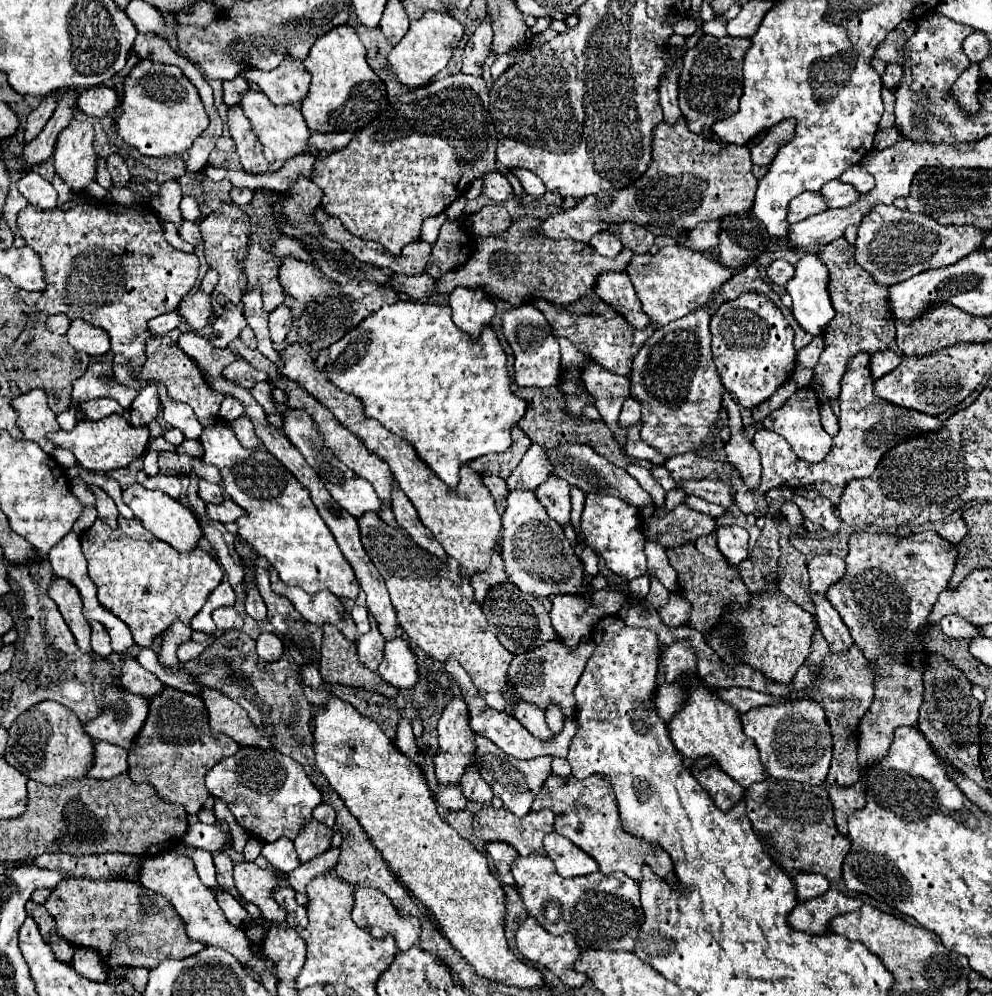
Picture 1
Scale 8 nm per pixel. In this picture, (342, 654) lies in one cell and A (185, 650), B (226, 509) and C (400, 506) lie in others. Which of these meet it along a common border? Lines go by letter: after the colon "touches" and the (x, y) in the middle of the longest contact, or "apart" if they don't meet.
A: apart
B: apart
C: apart

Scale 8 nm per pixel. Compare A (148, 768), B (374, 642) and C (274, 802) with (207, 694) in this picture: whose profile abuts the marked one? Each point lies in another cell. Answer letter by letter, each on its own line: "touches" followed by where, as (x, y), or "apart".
A: touches (210, 726)
B: apart
C: touches (257, 746)

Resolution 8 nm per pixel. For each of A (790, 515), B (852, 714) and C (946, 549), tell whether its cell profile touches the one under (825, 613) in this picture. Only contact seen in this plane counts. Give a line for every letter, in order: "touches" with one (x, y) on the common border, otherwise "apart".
A: apart
B: touches (844, 651)
C: touches (840, 617)

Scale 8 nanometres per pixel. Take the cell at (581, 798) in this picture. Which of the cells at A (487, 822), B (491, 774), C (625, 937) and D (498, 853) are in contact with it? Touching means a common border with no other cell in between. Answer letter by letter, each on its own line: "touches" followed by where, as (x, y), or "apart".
A: touches (550, 811)
B: touches (538, 790)
C: touches (620, 871)
D: apart

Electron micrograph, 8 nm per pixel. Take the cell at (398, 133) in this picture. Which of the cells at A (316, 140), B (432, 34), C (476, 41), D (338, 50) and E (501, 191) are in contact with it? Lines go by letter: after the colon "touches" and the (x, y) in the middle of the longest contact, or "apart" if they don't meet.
A: touches (344, 146)
B: touches (423, 85)
C: touches (469, 73)
D: touches (376, 117)
E: touches (487, 172)

